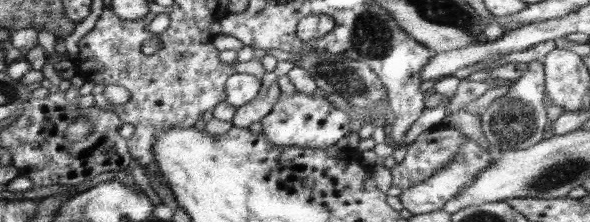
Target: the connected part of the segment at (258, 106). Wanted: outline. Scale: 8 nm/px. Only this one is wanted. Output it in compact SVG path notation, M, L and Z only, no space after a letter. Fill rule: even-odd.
M274 72L263 74L260 94L253 101L236 108L231 121L235 127L248 128L251 123L260 121L272 110L281 93L277 78Z

